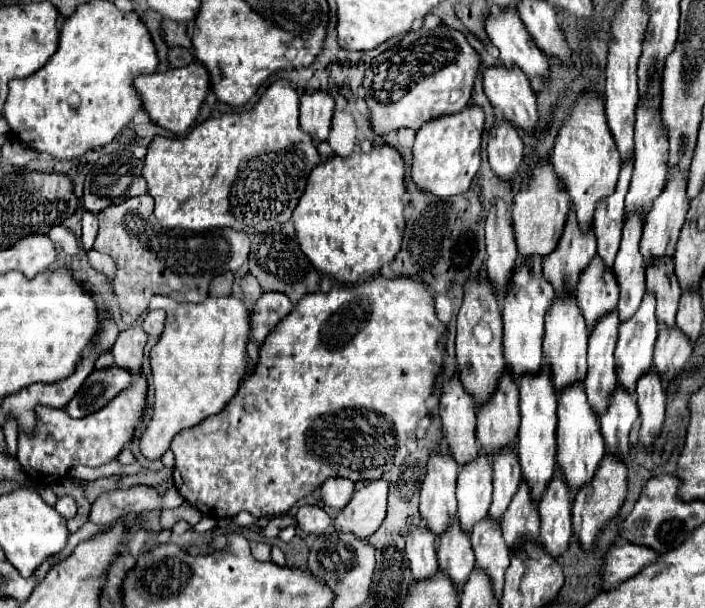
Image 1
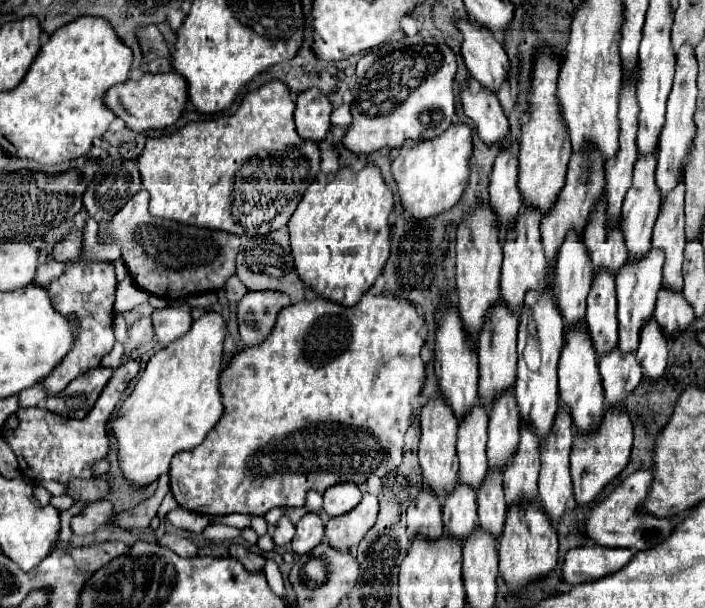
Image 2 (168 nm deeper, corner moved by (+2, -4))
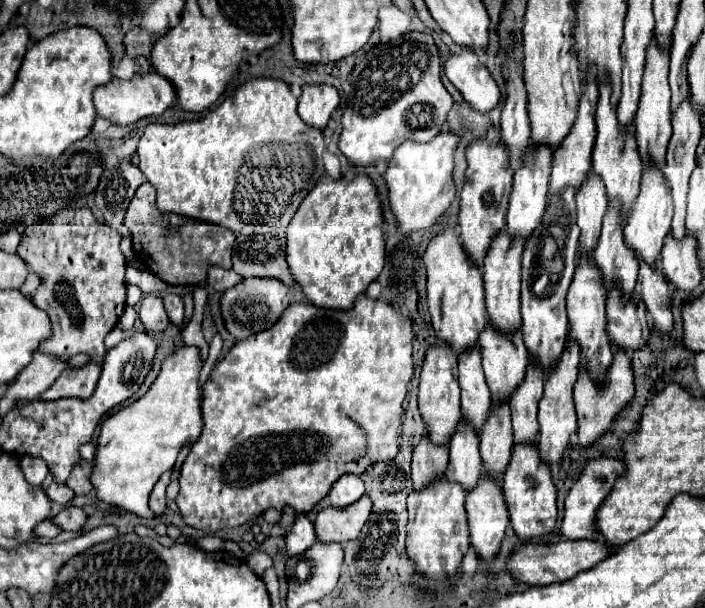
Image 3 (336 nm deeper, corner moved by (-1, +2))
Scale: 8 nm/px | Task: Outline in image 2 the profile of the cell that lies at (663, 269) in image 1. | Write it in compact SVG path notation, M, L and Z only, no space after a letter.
M679 179L679 185L665 197L653 229L653 245L665 249L663 283L675 291L681 291L683 287L681 277L683 247L685 247L683 195L685 195L685 183Z

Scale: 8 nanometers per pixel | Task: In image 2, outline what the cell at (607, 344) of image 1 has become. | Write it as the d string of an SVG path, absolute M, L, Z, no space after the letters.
M601 271L601 275L593 279L585 319L597 351L609 351L617 345L615 277L609 277L607 271Z

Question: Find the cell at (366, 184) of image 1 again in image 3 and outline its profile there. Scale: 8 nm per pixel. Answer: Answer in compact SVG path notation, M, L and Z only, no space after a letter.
M322 175L314 189L304 197L286 229L288 265L306 299L326 309L352 309L356 297L366 291L366 287L380 275L380 269L384 267L386 241L382 227L382 203L378 197L378 189L368 175L356 175L350 181L346 181L344 177L332 179L330 175Z

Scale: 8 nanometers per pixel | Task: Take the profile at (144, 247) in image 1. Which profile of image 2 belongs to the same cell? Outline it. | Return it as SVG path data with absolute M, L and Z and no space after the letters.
M141 189L109 223L99 225L99 235L105 243L121 245L123 261L129 267L137 287L167 299L219 291L235 273L235 255L239 251L241 239L225 231L199 229L169 219L157 219L149 215L147 203L149 193Z

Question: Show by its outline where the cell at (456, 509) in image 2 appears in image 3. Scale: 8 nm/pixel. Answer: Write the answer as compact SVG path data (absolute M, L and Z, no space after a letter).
M460 423L460 433L452 437L450 445L450 463L446 471L446 479L450 483L458 483L466 493L472 491L482 477L482 461L478 453L478 441L464 429Z

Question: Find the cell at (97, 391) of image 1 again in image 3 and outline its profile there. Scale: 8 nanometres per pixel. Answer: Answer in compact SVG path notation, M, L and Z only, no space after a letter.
M86 363L76 371L64 371L48 391L40 395L44 401L54 401L54 399L64 399L64 397L78 397L78 399L88 399L102 373L102 363Z

